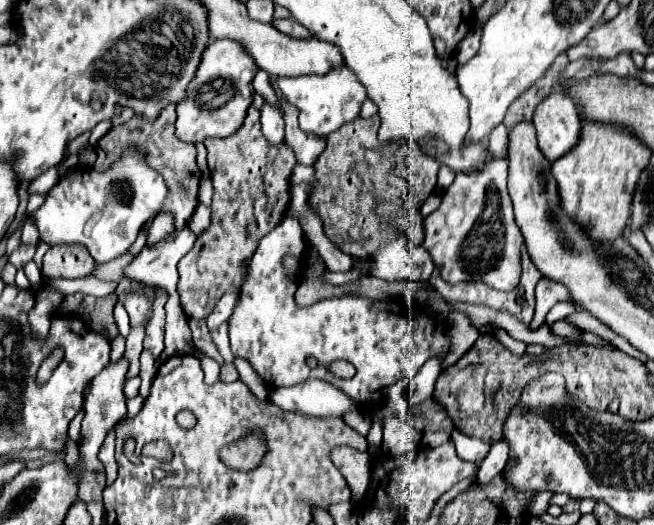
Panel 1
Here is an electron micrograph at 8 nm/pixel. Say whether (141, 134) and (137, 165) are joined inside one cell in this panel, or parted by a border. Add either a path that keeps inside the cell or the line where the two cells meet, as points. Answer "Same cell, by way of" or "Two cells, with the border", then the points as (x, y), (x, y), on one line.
Two cells, with the border (119, 159), (122, 151), (127, 146), (134, 144), (135, 146), (143, 147), (148, 152), (148, 163), (156, 171)

